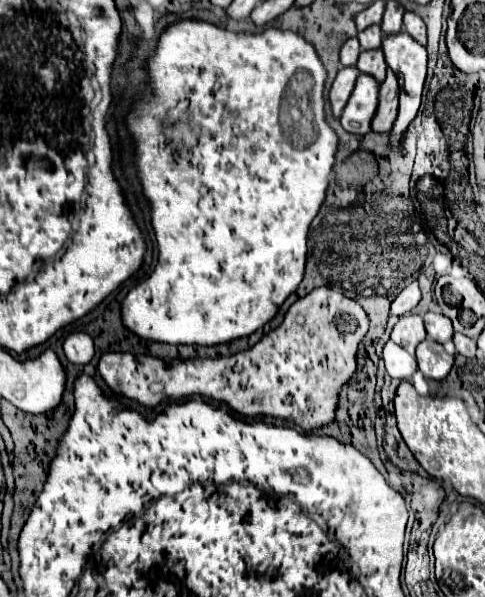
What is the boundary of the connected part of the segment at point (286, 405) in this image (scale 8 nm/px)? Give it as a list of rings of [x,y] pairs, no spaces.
[[[322,286],[312,290],[308,296],[300,298],[298,302],[294,302],[286,312],[282,324],[276,330],[268,332],[250,350],[238,352],[228,358],[176,362],[176,366],[168,366],[168,368],[160,358],[106,352],[98,362],[98,370],[114,392],[134,398],[148,408],[154,408],[164,398],[178,400],[190,394],[204,394],[214,400],[226,402],[234,412],[240,412],[248,418],[258,414],[276,416],[276,418],[292,420],[298,426],[302,426],[302,430],[310,432],[334,420],[334,410],[338,406],[338,392],[356,370],[356,350],[362,338],[366,336],[366,332],[368,332],[368,316],[362,310],[362,306],[356,300],[344,296],[342,292]]]

